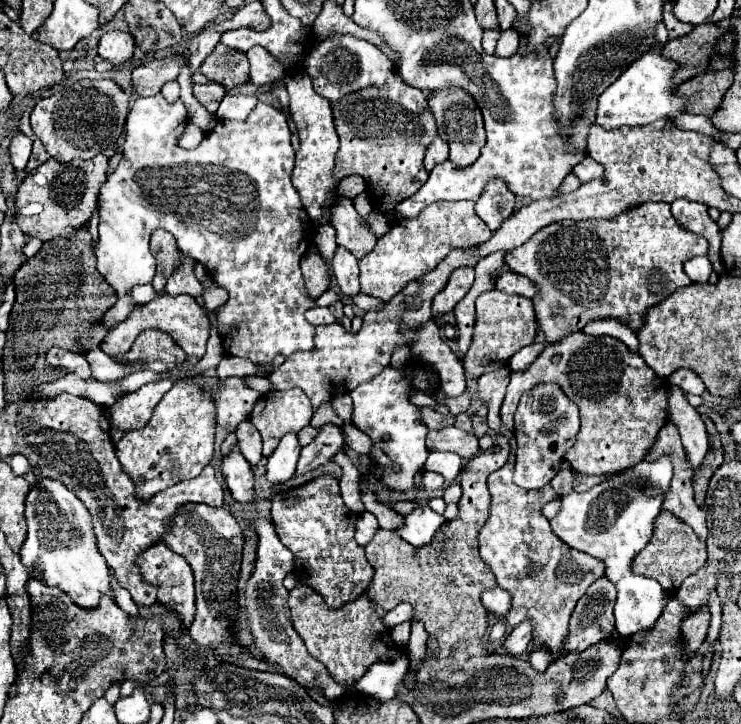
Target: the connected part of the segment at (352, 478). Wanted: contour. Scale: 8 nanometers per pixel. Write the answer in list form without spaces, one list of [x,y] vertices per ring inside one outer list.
[[[339,450],[333,456],[333,462],[337,462],[343,468],[343,480],[339,482],[339,486],[341,486],[341,496],[347,504],[347,508],[355,514],[365,512],[365,506],[361,502],[361,492],[359,492],[359,470],[357,470],[357,466],[351,462],[351,458],[345,454],[345,450]]]

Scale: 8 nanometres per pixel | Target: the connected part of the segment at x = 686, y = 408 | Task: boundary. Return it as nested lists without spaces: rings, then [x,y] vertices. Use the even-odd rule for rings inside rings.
[[[669,386],[667,414],[669,414],[669,420],[679,428],[689,462],[693,464],[693,468],[697,468],[703,462],[709,448],[705,424],[699,412],[687,402],[685,394],[675,386]]]

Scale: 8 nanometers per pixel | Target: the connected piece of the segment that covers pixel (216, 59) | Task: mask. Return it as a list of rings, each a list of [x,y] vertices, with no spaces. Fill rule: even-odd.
[[[217,44],[215,50],[205,58],[199,72],[207,76],[209,82],[221,84],[227,90],[249,84],[249,62],[247,56],[239,50],[227,48],[225,44]]]

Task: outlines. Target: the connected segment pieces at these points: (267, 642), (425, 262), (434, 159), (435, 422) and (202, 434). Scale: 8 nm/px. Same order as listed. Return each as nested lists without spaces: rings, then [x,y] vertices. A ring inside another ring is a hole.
[[[263,518],[255,520],[255,530],[259,534],[259,548],[257,548],[257,564],[255,564],[255,572],[247,582],[247,612],[249,612],[249,620],[251,620],[251,634],[255,638],[257,648],[261,650],[263,658],[267,658],[273,664],[279,664],[283,668],[283,672],[293,678],[297,684],[301,684],[303,688],[321,688],[323,694],[329,700],[337,700],[345,694],[345,690],[349,686],[337,684],[331,674],[327,672],[325,664],[311,658],[305,642],[301,640],[301,636],[295,632],[291,618],[289,618],[289,608],[287,608],[287,596],[289,592],[283,586],[283,580],[287,574],[293,572],[293,554],[279,542],[271,522],[265,522]]]
[[[435,202],[419,218],[393,222],[391,230],[377,242],[371,254],[361,258],[361,292],[379,300],[391,300],[405,284],[431,272],[453,248],[469,248],[491,238],[487,224],[475,214],[475,202]]]
[[[435,138],[435,140],[429,144],[427,152],[425,152],[425,168],[431,172],[437,164],[445,162],[447,158],[449,158],[447,142],[445,142],[445,140],[441,140],[441,138]]]
[[[423,408],[423,420],[425,420],[429,430],[441,430],[445,426],[453,426],[455,424],[455,416],[445,416],[445,414],[435,412],[431,408]]]
[[[179,380],[161,398],[149,424],[143,430],[127,432],[119,442],[115,442],[115,452],[121,462],[123,472],[135,482],[135,498],[147,502],[157,492],[167,490],[169,486],[175,486],[181,480],[191,480],[191,478],[199,476],[213,458],[213,442],[215,442],[215,406],[213,406],[211,396],[207,392],[203,392],[199,382]]]

